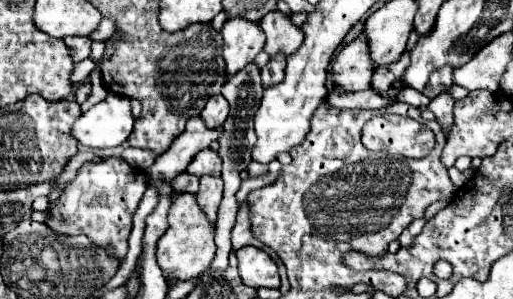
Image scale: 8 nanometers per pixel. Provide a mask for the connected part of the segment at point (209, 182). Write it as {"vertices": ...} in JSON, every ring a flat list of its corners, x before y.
{"vertices":[[203,175,197,197,199,197,199,205,203,207,203,211,209,215,209,219,215,221,217,207,223,197,223,179,219,175]]}

